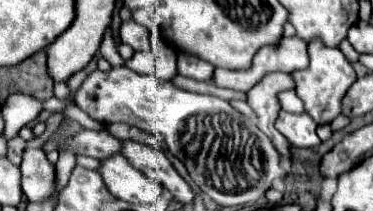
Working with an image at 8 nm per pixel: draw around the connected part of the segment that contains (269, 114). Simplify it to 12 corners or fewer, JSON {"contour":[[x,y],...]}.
{"contour":[[288,74],[266,75],[250,89],[248,105],[262,129],[290,159],[290,143],[274,129],[280,105],[277,94],[295,88]]}

